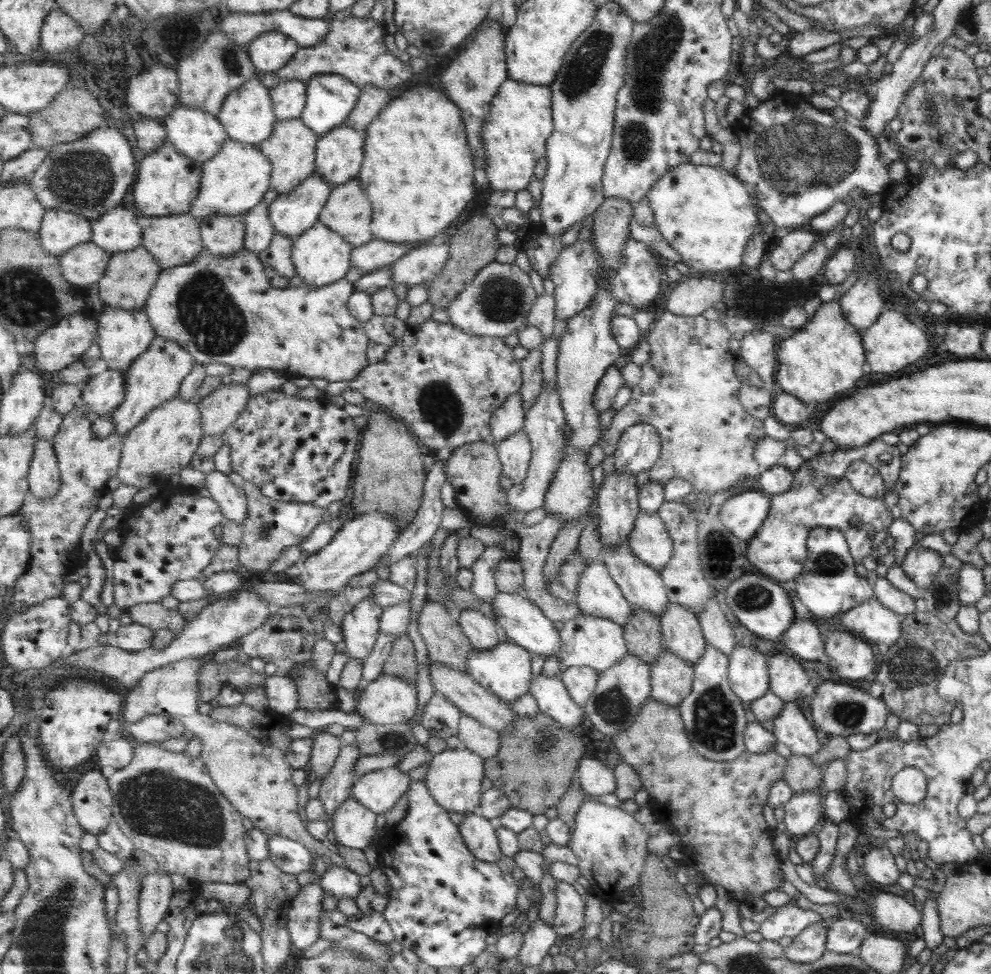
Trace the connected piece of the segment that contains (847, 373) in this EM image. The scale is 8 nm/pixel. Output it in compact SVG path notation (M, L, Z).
M838 301L821 303L795 333L778 338L775 354L779 366L773 382L805 406L851 392L865 368L860 334L843 318Z

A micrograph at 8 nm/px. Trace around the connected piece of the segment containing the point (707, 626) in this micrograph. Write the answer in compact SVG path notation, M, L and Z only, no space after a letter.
M713 597L707 599L696 617L699 619L700 629L703 631L704 641L727 657L736 642L733 640L729 623Z

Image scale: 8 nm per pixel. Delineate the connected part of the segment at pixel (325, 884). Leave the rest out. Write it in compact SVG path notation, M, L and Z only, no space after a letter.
M330 864L322 873L319 885L326 894L331 893L339 900L343 900L343 898L354 900L360 892L363 892L359 874L349 868L339 868L339 866Z

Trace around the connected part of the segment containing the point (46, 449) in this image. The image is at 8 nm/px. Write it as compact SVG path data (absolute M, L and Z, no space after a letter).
M34 436L36 451L29 470L30 490L36 498L57 496L61 488L61 470L54 441Z

